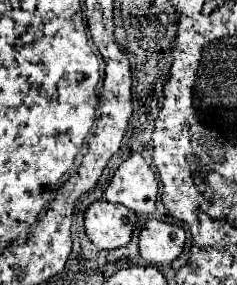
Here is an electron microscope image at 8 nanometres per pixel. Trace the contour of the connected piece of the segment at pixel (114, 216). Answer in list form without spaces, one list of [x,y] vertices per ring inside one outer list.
[[[94,201],[86,211],[86,235],[100,249],[118,249],[130,243],[138,215],[110,201]]]

